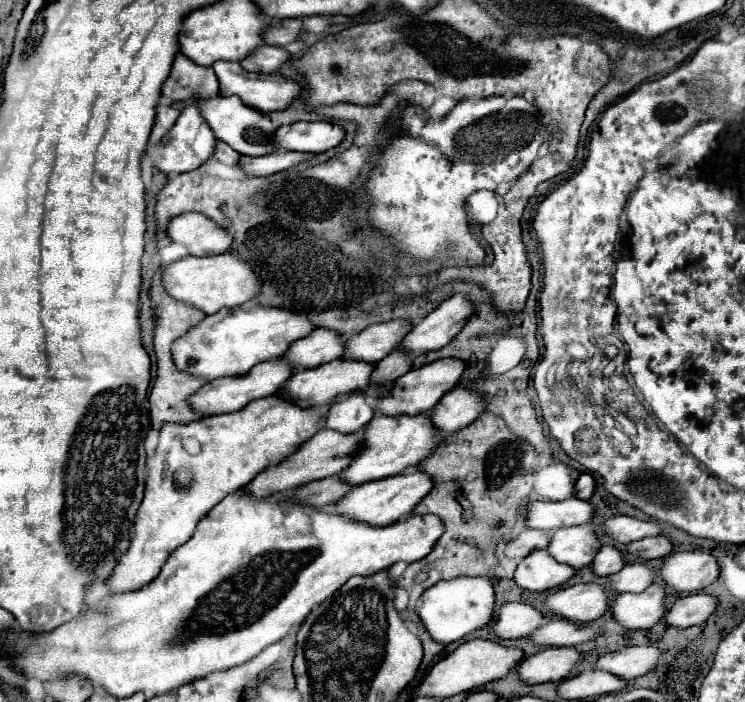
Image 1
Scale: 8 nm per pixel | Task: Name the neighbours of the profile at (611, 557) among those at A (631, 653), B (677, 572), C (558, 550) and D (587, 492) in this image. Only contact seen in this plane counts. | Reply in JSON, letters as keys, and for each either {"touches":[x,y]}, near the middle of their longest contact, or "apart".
{"A":"apart","B":"apart","C":{"touches":[597,554]},"D":"apart"}

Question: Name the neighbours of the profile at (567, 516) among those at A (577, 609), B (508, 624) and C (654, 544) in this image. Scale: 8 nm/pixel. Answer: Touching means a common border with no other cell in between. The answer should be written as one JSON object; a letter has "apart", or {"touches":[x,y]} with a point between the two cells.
{"A":"apart","B":"apart","C":"apart"}

